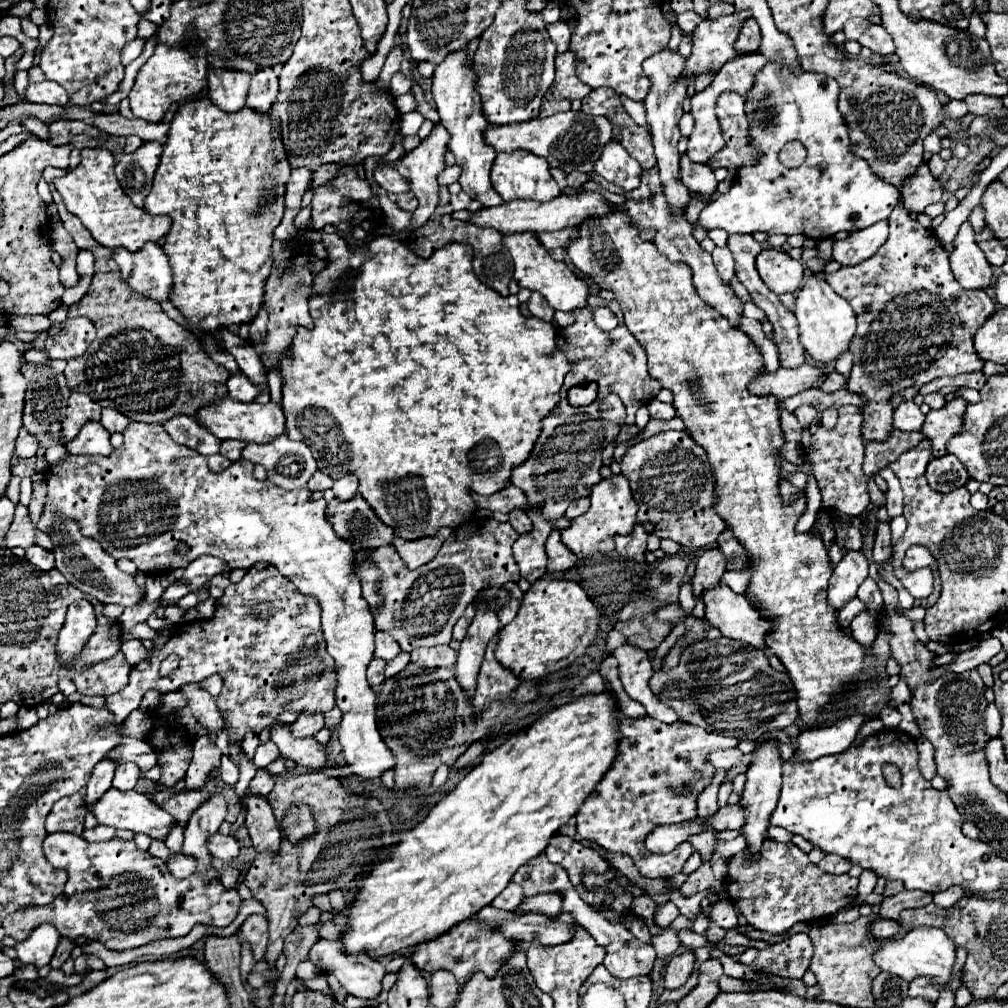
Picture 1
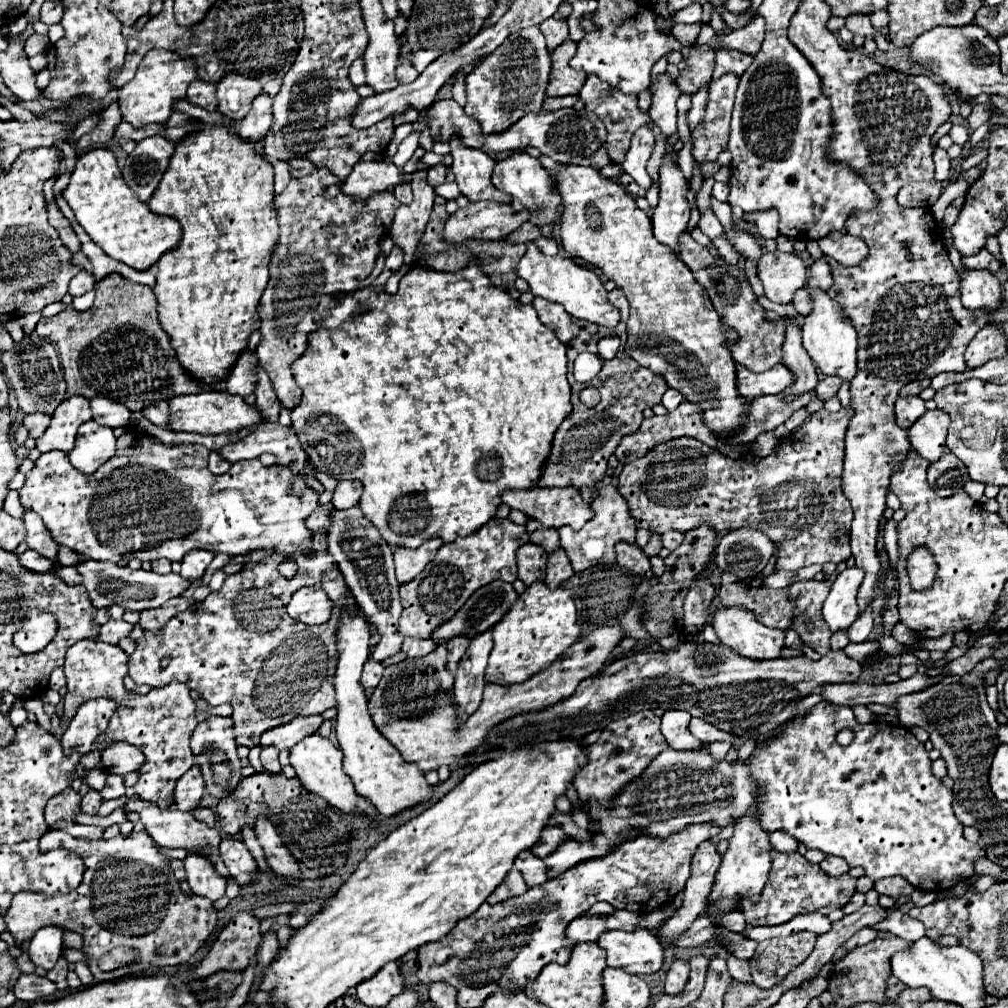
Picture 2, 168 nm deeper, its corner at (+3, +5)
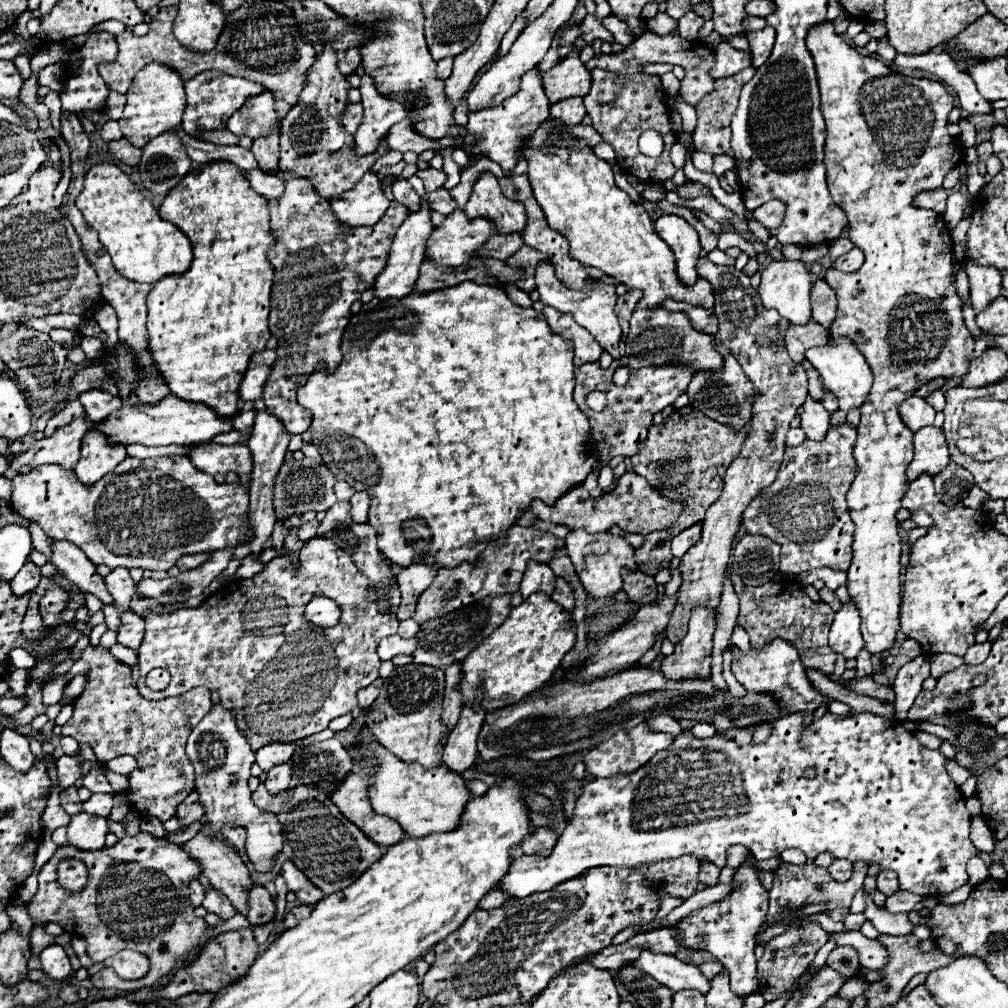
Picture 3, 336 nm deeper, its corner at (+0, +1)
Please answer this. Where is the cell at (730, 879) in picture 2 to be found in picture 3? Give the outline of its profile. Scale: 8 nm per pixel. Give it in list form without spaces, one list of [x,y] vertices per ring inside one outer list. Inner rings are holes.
[[[750,863],[738,867],[734,881],[738,883],[738,889],[734,889],[726,899],[702,907],[698,911],[692,911],[688,917],[680,919],[670,927],[674,929],[674,935],[682,947],[696,949],[696,951],[704,949],[712,953],[728,969],[732,991],[744,999],[760,991],[758,977],[756,977],[754,947],[756,947],[756,935],[760,933],[760,927],[764,925],[766,919],[769,895],[758,879],[758,869]]]

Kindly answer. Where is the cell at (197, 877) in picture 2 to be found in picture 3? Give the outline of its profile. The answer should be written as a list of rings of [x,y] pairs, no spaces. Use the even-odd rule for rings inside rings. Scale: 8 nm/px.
[[[208,889],[206,891],[206,899],[202,903],[202,907],[208,911],[208,913],[216,913],[220,919],[230,919],[234,917],[236,909],[232,907],[232,903],[228,901],[228,897],[224,897],[220,891],[216,889]]]

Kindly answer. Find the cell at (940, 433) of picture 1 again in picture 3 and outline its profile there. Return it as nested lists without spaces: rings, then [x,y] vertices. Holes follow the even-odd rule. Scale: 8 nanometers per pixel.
[[[924,427],[914,433],[914,459],[908,467],[908,483],[928,473],[938,475],[950,463],[944,433],[936,427]]]

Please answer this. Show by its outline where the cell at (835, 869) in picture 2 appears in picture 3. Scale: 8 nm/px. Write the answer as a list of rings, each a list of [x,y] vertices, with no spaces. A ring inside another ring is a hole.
[[[836,859],[830,867],[828,867],[832,879],[836,881],[848,881],[852,877],[852,863],[848,859]]]

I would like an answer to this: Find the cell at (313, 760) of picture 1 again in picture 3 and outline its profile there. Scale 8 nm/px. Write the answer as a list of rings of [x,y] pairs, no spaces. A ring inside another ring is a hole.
[[[358,769],[352,771],[342,783],[338,783],[338,789],[330,795],[330,799],[334,805],[338,805],[338,809],[348,821],[362,829],[362,833],[380,847],[396,845],[406,837],[406,833],[396,821],[378,815],[372,809],[372,805],[368,803],[366,777],[360,775]]]

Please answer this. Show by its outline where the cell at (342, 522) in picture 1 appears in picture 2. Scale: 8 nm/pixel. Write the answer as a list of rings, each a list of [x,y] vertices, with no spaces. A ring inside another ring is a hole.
[[[319,505],[307,519],[307,527],[313,531],[327,531],[329,529],[329,521],[333,517],[333,505]]]

